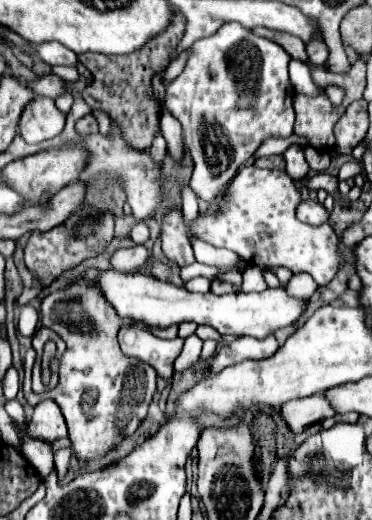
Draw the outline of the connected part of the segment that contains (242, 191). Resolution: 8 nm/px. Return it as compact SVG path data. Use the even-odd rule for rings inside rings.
M254 164L244 166L230 182L226 200L220 210L212 214L200 214L196 220L192 220L190 226L186 226L182 210L178 206L170 206L162 218L162 252L180 268L192 264L196 260L190 244L192 236L212 246L228 248L248 264L256 264L266 270L286 266L294 274L308 272L320 286L324 286L336 276L340 266L346 264L346 256L338 250L338 236L332 232L330 224L310 226L296 218L296 206L300 200L302 194L286 172L262 170Z

